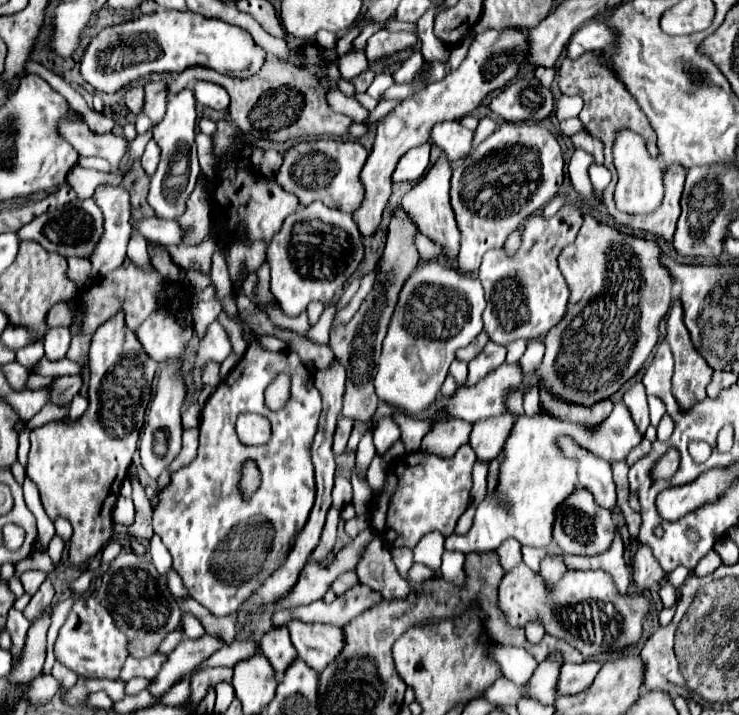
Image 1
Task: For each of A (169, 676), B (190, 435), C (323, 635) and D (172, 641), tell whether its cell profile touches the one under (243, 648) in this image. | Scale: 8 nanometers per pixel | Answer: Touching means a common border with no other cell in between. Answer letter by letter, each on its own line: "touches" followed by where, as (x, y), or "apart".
A: touches (210, 655)
B: apart
C: apart
D: apart

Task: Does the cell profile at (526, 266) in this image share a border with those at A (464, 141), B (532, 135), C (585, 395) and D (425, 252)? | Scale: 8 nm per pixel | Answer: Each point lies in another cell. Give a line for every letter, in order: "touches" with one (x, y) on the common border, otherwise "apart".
A: apart
B: touches (482, 259)
C: touches (563, 277)
D: apart

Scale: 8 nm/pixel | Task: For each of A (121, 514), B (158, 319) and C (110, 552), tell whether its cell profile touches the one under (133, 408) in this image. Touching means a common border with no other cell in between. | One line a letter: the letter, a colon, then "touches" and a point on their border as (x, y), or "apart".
A: touches (112, 511)
B: touches (145, 350)
C: touches (104, 546)

